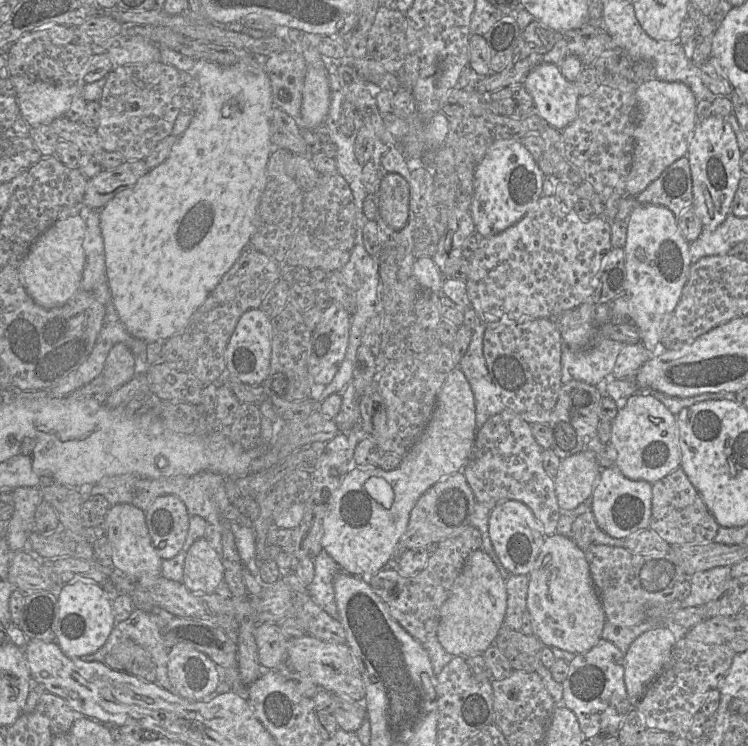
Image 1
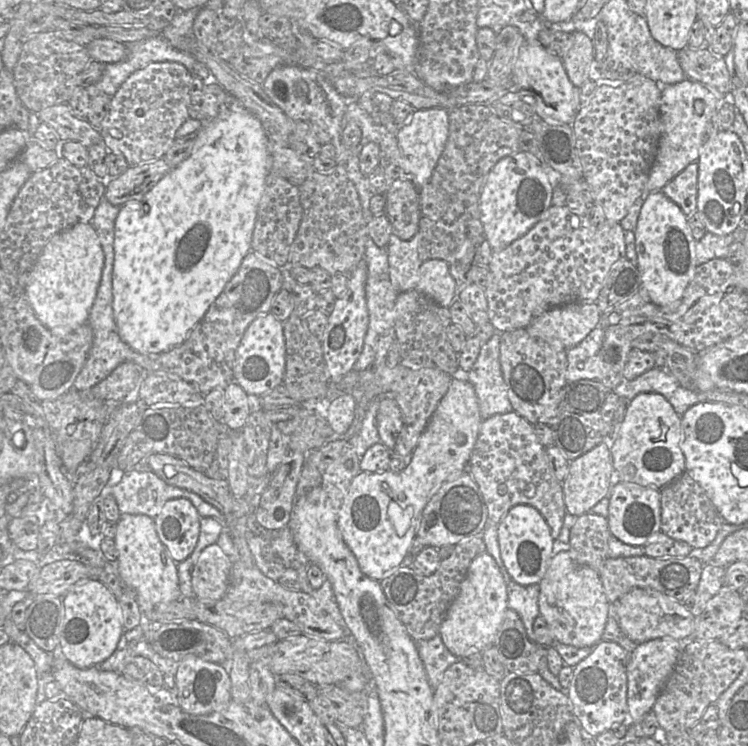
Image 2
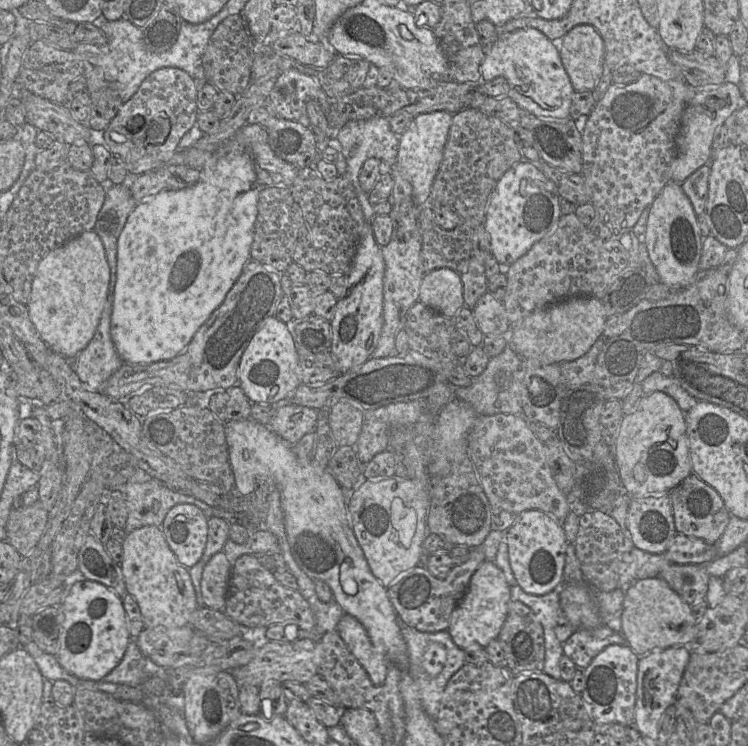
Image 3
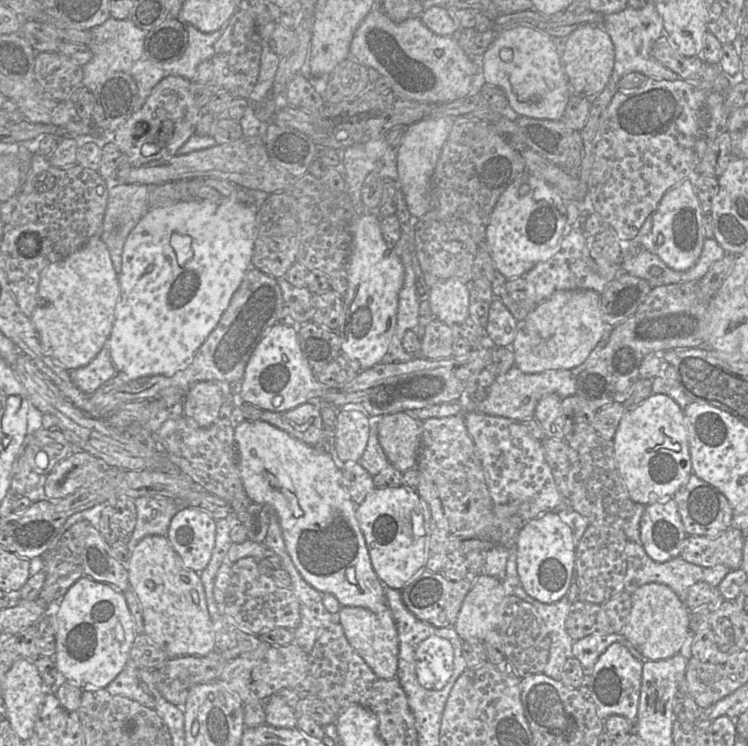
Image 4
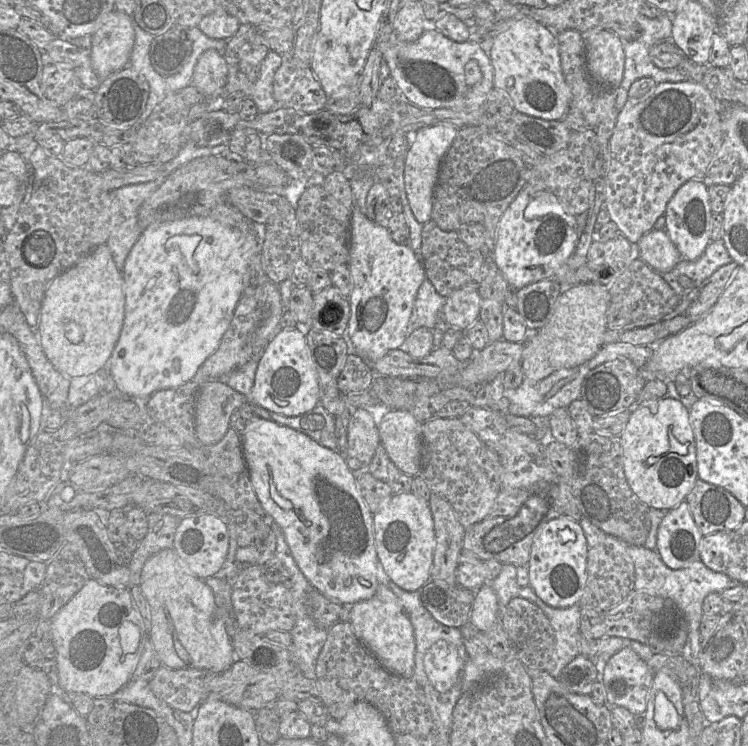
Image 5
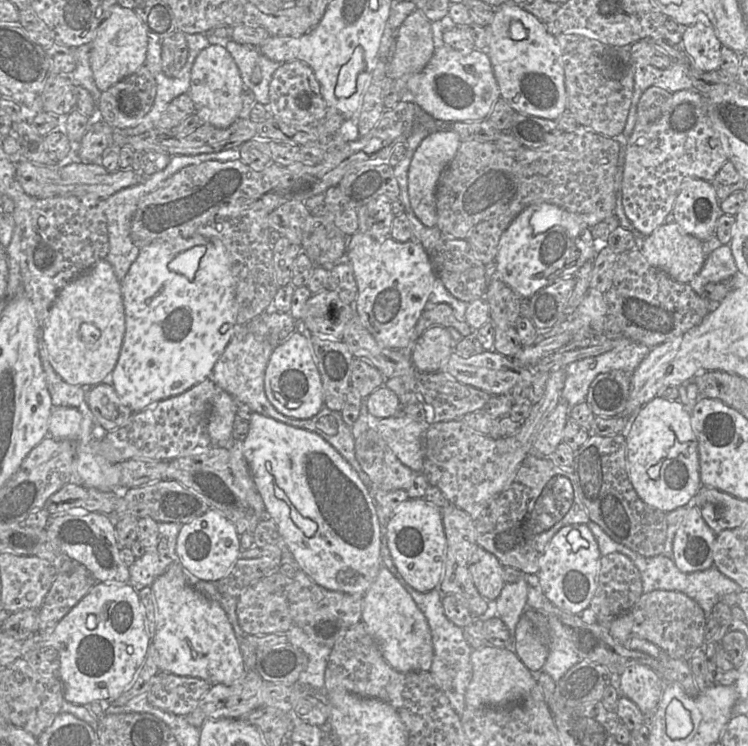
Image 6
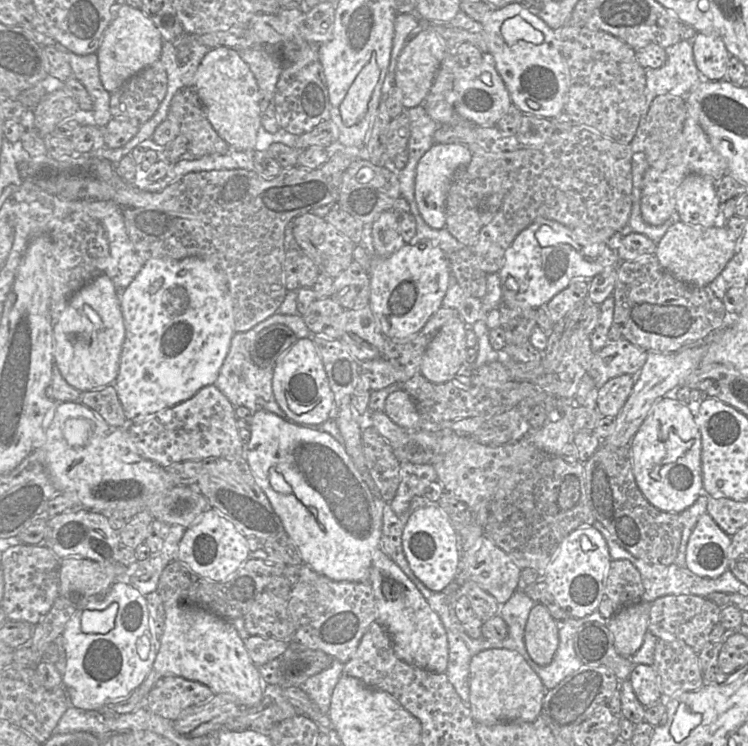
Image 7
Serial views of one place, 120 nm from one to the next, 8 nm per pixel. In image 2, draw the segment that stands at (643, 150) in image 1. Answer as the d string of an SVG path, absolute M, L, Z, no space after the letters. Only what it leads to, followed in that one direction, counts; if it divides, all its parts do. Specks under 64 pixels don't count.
M691 79L662 86L660 134L646 184L646 190L649 192L660 191L686 166L697 162L700 149L708 136L708 124L719 104L719 96L712 87Z

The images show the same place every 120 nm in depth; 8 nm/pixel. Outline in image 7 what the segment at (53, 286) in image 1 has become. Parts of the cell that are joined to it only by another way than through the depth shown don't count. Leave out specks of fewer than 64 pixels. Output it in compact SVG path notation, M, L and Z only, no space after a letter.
M100 274L68 300L53 327L53 356L62 376L80 392L114 384L120 368L125 324L120 291L106 274Z

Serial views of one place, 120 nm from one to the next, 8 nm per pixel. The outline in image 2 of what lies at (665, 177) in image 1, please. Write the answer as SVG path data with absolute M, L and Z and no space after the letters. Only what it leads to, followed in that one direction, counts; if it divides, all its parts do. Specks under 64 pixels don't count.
M692 162L670 180L661 192L675 202L685 215L697 212L698 163Z

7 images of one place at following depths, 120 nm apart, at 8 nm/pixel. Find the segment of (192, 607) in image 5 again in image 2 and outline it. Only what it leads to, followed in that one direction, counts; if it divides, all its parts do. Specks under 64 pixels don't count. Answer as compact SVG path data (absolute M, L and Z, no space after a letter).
M142 514L121 515L114 542L118 551L119 578L134 594L141 611L151 611L159 604L171 603L181 598L177 563L159 539L153 518Z

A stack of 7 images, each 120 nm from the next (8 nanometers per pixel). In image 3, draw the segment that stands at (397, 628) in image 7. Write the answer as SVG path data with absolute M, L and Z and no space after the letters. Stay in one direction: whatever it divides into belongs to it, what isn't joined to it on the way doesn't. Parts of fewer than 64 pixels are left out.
M344 614L338 623L337 631L372 683L375 686L383 685L390 663L386 656L374 647L364 626L353 616Z

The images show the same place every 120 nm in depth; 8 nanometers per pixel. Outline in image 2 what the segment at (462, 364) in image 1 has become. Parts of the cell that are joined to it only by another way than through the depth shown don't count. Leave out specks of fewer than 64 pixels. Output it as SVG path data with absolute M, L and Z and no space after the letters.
M495 332L486 343L482 344L477 360L471 370L467 374L464 374L465 378L474 387L482 420L485 420L494 414L504 414L513 411L501 371L500 337L501 334Z

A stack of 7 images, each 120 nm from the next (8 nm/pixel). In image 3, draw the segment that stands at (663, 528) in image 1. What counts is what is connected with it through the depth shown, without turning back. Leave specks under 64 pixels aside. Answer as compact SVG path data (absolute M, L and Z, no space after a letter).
M691 473L668 496L677 533L702 539L709 544L718 541L728 524L730 513L714 488Z

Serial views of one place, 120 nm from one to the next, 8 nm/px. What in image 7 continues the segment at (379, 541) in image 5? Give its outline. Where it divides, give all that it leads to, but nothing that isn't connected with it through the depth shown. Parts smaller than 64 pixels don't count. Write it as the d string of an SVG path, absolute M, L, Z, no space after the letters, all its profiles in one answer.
M438 506L413 510L404 524L403 552L414 575L430 590L446 591L456 579L460 562L460 537Z

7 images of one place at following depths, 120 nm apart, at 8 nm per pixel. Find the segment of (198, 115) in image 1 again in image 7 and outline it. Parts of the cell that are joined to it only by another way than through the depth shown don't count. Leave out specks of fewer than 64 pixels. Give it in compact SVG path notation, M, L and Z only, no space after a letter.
M191 256L180 260L171 258L152 258L144 262L133 281L120 292L120 305L125 324L125 339L121 353L120 368L114 382L119 400L124 409L127 424L142 421L144 418L175 406L194 396L201 388L215 384L220 369L227 357L235 334L233 301L225 274L214 264L199 257Z

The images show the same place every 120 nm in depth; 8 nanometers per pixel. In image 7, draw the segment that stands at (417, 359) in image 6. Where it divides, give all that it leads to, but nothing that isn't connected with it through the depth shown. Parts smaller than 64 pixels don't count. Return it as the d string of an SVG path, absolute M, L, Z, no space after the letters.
M460 317L449 320L429 343L420 373L433 383L452 380L468 367L467 349L466 324Z

